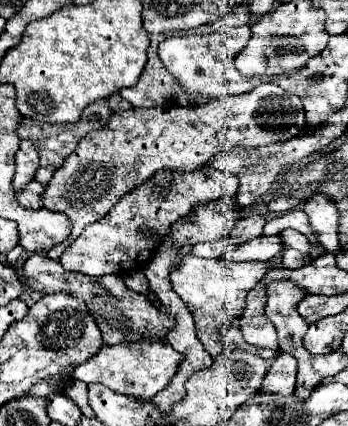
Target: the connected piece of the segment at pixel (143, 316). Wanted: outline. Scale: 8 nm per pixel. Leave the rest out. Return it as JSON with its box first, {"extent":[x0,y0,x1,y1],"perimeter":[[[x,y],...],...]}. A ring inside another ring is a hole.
{"extent":[19,253,175,345],"perimeter":[[[41,253],[29,255],[19,269],[19,279],[23,285],[39,295],[53,295],[65,293],[85,301],[91,317],[95,319],[97,327],[101,329],[105,345],[119,345],[119,343],[143,343],[143,341],[165,341],[167,333],[173,329],[175,319],[171,315],[161,315],[159,309],[153,307],[149,299],[143,299],[141,293],[133,293],[119,275],[103,275],[103,277],[89,277],[73,271],[65,271],[63,265],[55,259],[49,259]]]}

